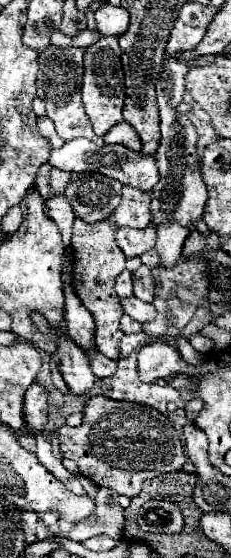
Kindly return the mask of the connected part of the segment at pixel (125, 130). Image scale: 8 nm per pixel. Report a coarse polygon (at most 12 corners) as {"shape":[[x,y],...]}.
{"shape":[[128,122],[116,124],[106,144],[122,144],[142,150],[142,142]]}

